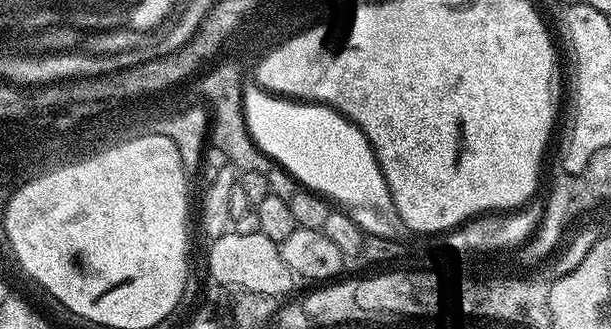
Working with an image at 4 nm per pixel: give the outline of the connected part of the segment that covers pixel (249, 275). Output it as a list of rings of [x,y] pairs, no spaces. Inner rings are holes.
[[[227,231],[223,237],[213,238],[209,244],[210,254],[206,257],[206,265],[210,268],[211,282],[244,287],[256,295],[272,295],[279,299],[291,296],[289,293],[294,289],[296,275],[288,263],[284,263],[279,242],[268,239],[268,235],[240,235]]]

